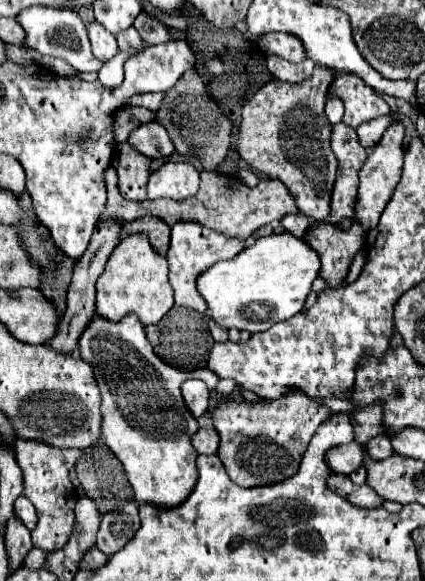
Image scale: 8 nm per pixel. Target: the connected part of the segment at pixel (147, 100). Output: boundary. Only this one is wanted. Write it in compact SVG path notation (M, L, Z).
M148 92L148 94L136 94L136 98L128 100L128 106L144 106L150 110L158 110L164 94L162 92Z

